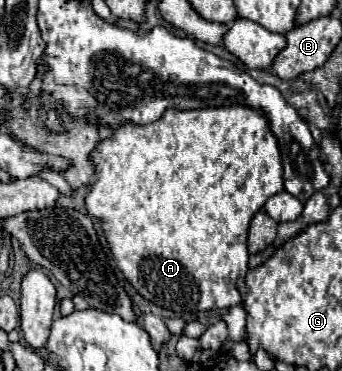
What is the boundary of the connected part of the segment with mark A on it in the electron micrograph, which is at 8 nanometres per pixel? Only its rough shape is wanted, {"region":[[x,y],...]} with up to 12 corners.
{"region":[[250,107],[122,125],[88,215],[170,311],[242,305],[284,191]]}

